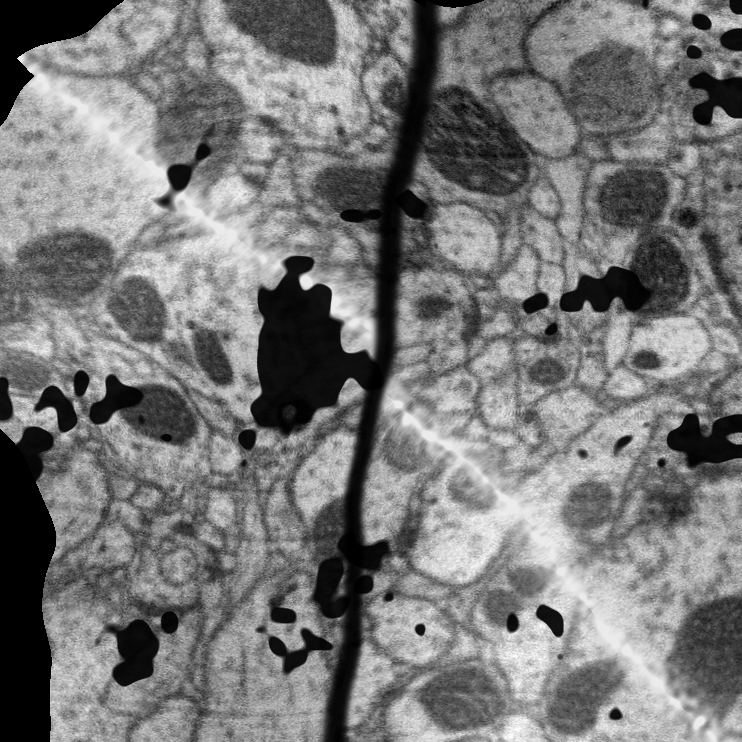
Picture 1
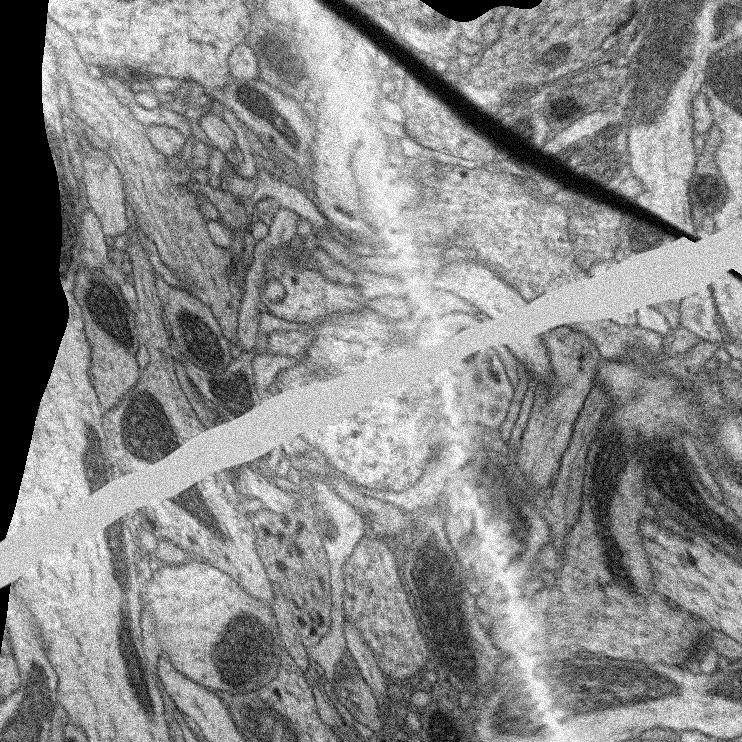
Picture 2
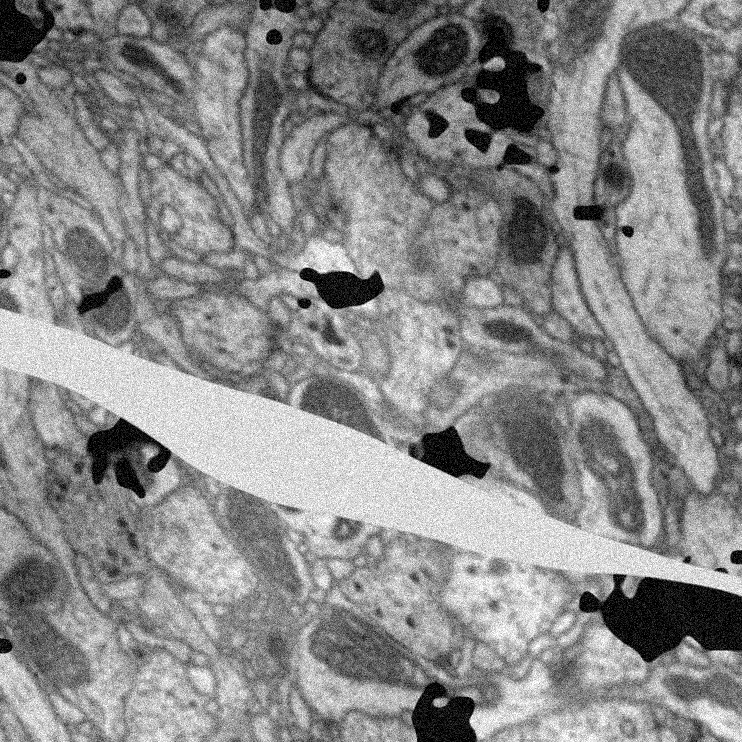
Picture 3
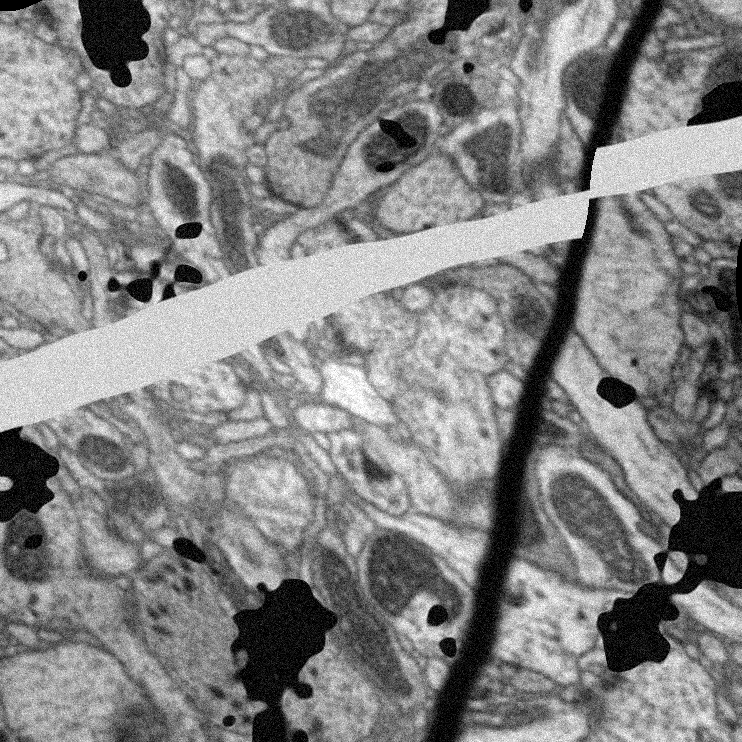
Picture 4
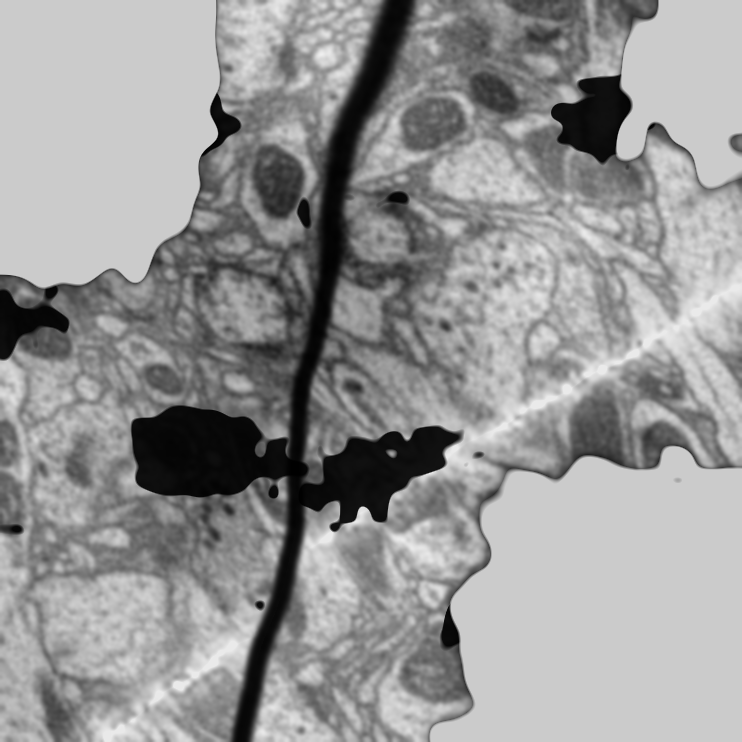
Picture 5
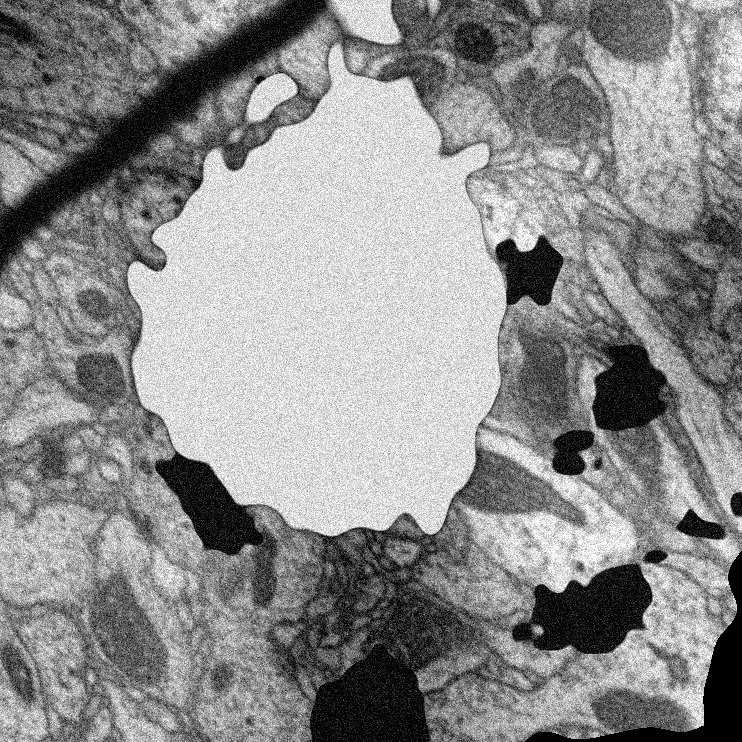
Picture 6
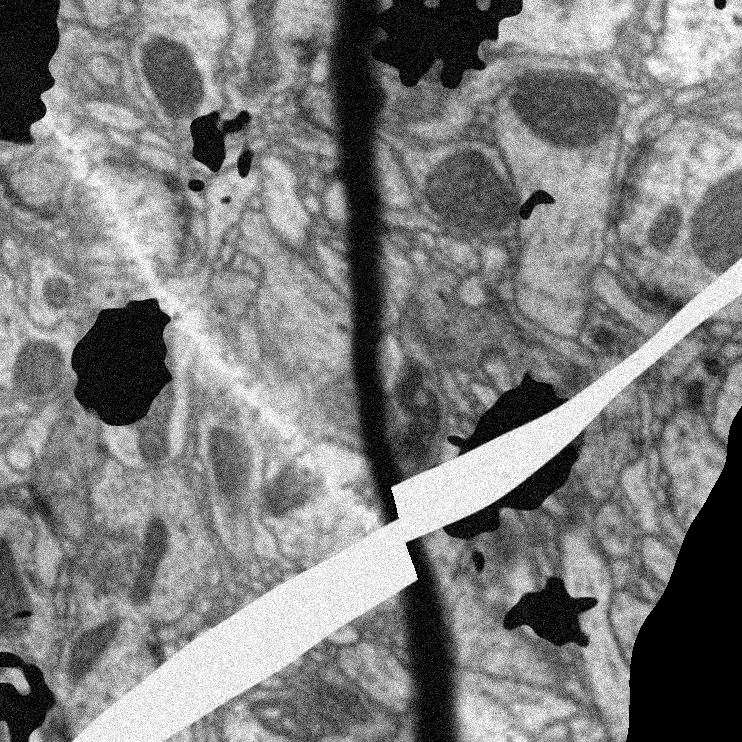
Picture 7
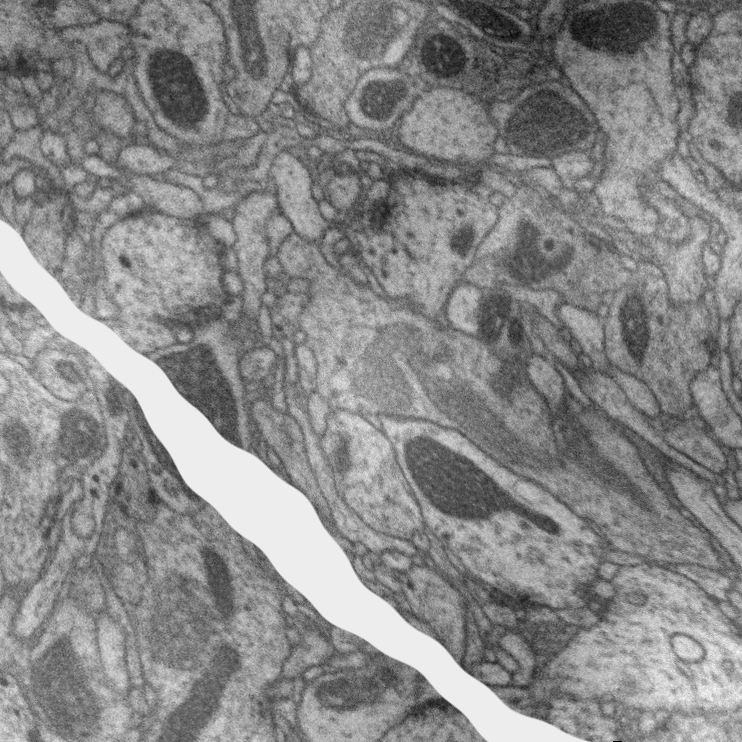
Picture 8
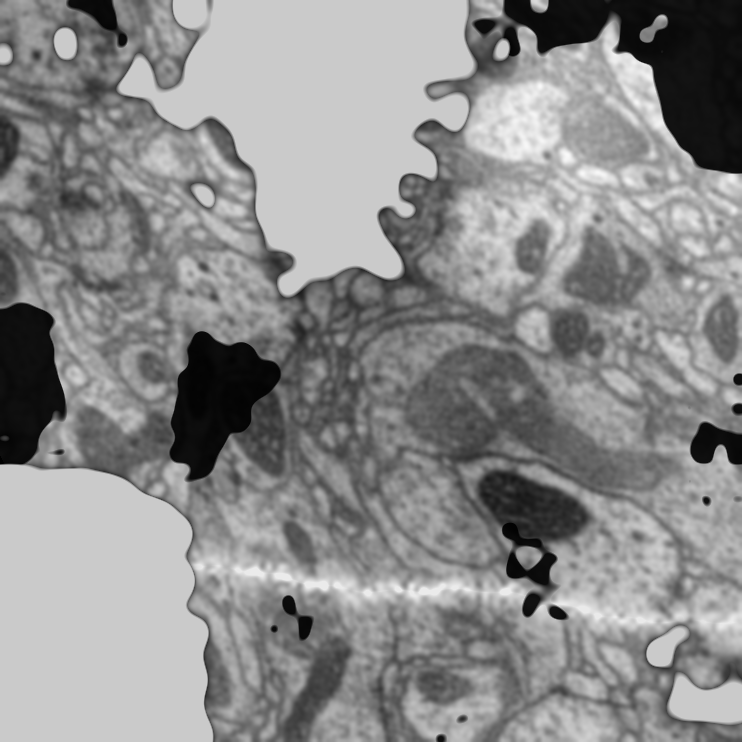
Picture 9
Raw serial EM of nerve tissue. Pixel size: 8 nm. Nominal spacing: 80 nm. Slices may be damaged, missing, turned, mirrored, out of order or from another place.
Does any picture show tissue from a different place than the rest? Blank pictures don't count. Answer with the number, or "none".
1

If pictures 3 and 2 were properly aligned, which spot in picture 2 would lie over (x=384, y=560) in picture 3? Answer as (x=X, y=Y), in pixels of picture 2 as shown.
(x=561, y=575)

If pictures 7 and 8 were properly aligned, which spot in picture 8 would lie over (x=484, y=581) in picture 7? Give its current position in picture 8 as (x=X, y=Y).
(x=600, y=486)

